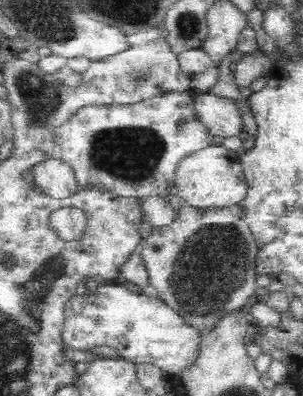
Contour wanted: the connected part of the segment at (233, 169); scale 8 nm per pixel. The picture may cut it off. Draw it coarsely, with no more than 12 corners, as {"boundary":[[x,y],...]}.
{"boundary":[[237,152],[188,154],[176,194],[201,210],[238,206],[247,181]]}

